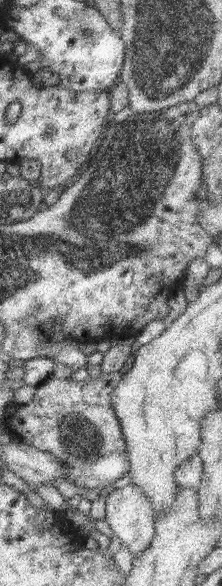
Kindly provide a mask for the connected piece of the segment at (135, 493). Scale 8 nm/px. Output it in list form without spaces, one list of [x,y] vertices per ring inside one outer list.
[[[136,484],[114,489],[106,497],[106,521],[126,544],[134,559],[151,543],[155,535],[155,512],[144,491]]]

